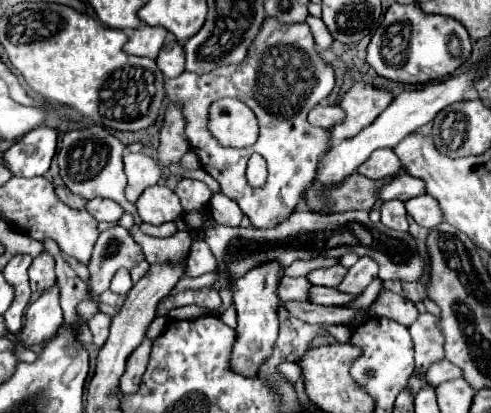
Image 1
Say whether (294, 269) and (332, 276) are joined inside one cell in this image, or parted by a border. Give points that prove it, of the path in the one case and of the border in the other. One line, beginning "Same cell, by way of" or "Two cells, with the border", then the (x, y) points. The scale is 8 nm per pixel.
Two cells, with the border (306, 277), (307, 274), (311, 272), (311, 270), (314, 270), (315, 268), (331, 267), (339, 263)

